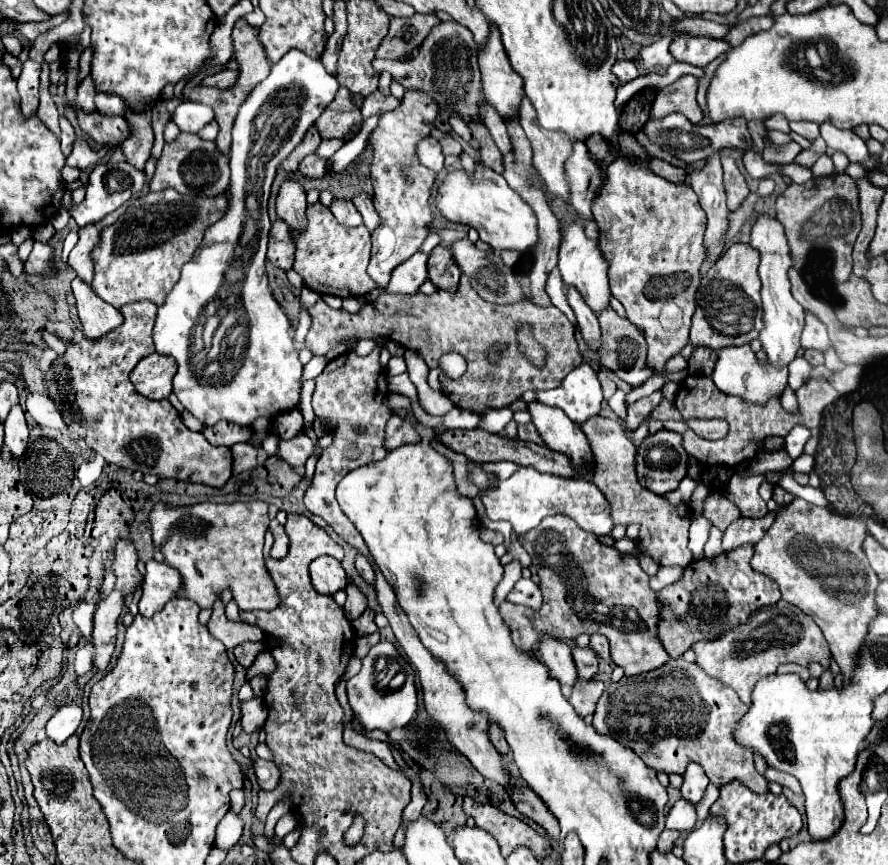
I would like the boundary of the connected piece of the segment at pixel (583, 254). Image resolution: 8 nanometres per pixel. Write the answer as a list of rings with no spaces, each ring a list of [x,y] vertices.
[[[574,214],[574,224],[570,226],[564,226],[562,230],[562,238],[564,242],[560,242],[560,260],[558,260],[558,268],[562,272],[562,278],[568,286],[574,286],[580,290],[584,302],[598,314],[602,310],[606,310],[610,306],[610,298],[612,298],[612,292],[610,292],[610,286],[608,286],[608,276],[606,276],[606,270],[608,270],[608,262],[604,260],[600,248],[598,248],[598,242],[596,240],[588,240],[586,234],[584,234],[584,220]]]

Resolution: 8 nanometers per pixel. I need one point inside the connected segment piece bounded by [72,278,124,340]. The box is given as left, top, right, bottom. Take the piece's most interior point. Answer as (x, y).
(98, 318)

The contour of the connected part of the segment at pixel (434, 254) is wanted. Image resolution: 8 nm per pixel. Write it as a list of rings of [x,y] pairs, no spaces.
[[[440,244],[430,252],[430,260],[428,260],[428,276],[430,280],[448,292],[456,292],[458,290],[458,282],[460,282],[460,270],[456,268],[456,262],[450,254],[450,250]]]

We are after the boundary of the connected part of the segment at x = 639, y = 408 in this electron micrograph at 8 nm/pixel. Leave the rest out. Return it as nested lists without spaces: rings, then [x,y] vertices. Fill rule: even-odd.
[[[656,390],[654,394],[646,396],[646,398],[640,398],[638,402],[634,402],[632,406],[628,406],[628,416],[626,416],[626,428],[628,430],[636,430],[646,418],[648,414],[660,404],[662,400],[662,392]]]

